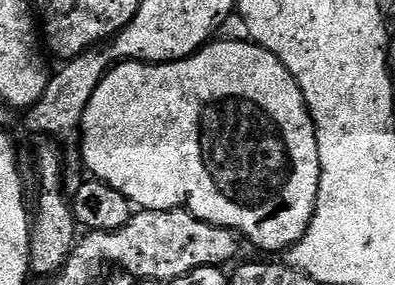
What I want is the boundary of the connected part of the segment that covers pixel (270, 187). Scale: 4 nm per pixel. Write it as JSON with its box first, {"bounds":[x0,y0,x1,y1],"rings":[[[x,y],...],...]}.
{"bounds":[83,40,319,253],"rings":[[[219,40],[208,43],[185,60],[172,64],[141,64],[138,62],[120,62],[103,77],[97,90],[89,98],[89,106],[83,115],[83,160],[94,179],[102,184],[113,186],[132,205],[143,210],[169,210],[181,208],[192,212],[199,220],[209,222],[218,228],[227,228],[236,237],[248,240],[255,248],[263,252],[286,253],[305,234],[309,222],[315,213],[317,190],[319,189],[319,151],[315,137],[315,123],[307,108],[305,98],[287,67],[272,52],[267,52],[254,42],[243,40]]]}

